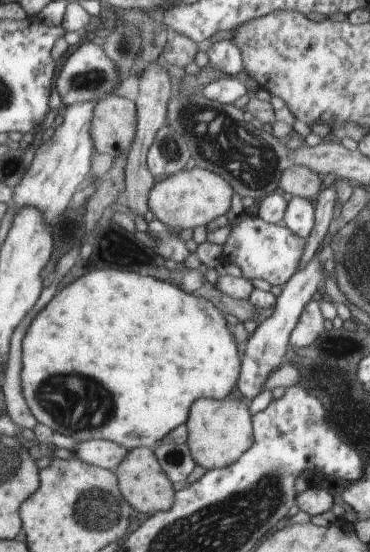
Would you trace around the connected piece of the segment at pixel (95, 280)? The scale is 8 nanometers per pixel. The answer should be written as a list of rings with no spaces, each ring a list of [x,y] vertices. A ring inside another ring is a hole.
[[[104,267],[92,270],[78,278],[73,284],[64,287],[58,295],[40,311],[32,321],[23,339],[23,367],[21,372],[22,393],[30,411],[38,422],[43,423],[77,442],[90,439],[110,439],[129,450],[141,447],[155,447],[178,426],[187,422],[191,405],[200,398],[221,400],[226,398],[234,385],[237,385],[241,368],[239,346],[234,340],[232,327],[226,322],[225,315],[205,297],[196,293],[184,293],[172,283],[160,281],[151,276],[142,276],[137,272],[124,272]]]

